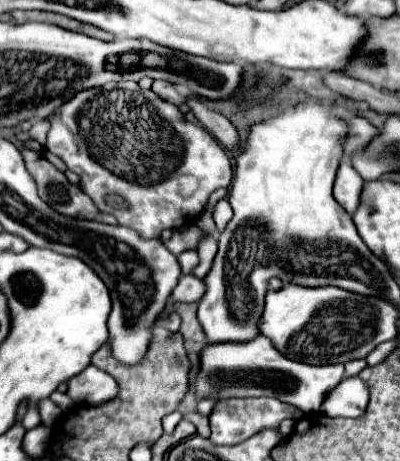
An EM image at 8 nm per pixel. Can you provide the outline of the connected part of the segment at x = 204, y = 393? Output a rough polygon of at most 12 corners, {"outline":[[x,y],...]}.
{"outline":[[265,336],[201,352],[197,398],[273,396],[317,412],[343,364],[287,360]]}

